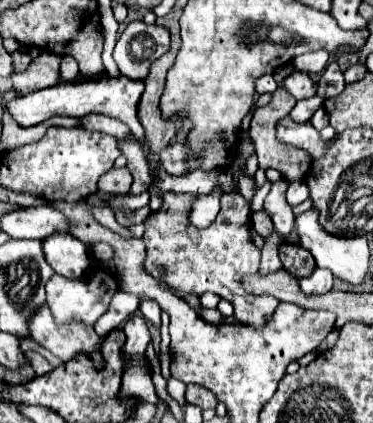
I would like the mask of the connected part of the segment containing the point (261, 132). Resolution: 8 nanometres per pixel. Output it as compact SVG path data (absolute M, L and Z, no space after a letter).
M278 88L278 90L274 92L272 102L268 102L266 106L262 106L262 108L258 108L258 110L254 112L252 124L250 124L250 136L252 136L254 146L256 146L256 154L258 154L258 164L260 164L260 168L262 168L262 170L266 170L266 168L276 168L276 170L280 170L290 182L300 180L300 178L310 170L310 154L308 154L308 152L294 150L294 148L290 148L288 144L282 144L282 142L276 138L278 120L280 120L282 116L288 116L290 110L294 108L294 104L296 104L294 96L290 96L290 94L286 94L282 88Z

